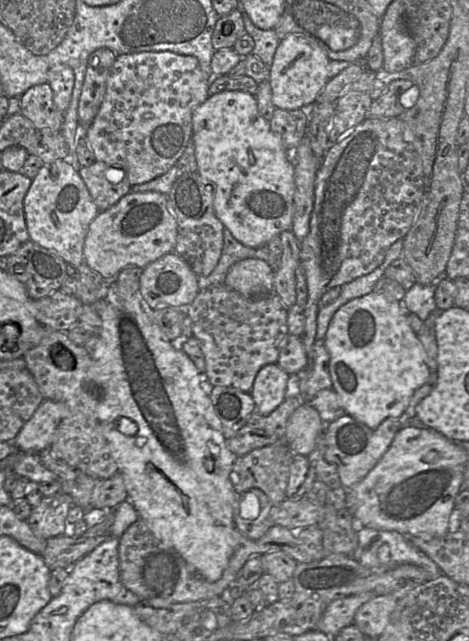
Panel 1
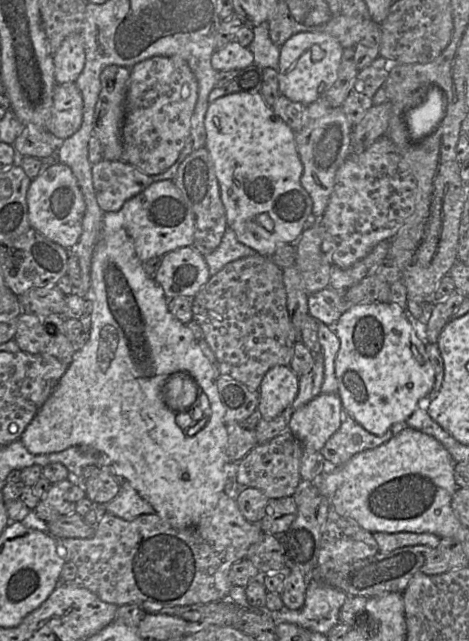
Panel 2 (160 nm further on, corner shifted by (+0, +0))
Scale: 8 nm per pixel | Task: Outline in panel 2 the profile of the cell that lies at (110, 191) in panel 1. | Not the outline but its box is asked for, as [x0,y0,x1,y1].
[92,160,153,212]

